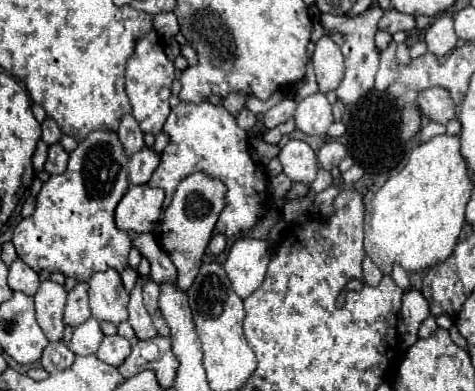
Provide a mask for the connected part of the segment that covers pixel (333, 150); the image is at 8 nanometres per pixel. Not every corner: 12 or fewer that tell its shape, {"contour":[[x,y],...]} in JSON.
{"contour":[[330,140],[320,148],[318,162],[324,170],[338,166],[346,148]]}

